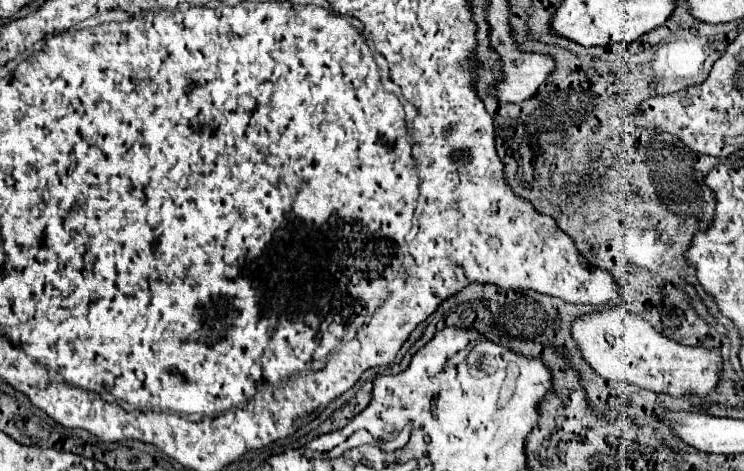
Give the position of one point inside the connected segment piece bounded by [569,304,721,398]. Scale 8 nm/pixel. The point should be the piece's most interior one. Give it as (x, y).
(619, 345)

